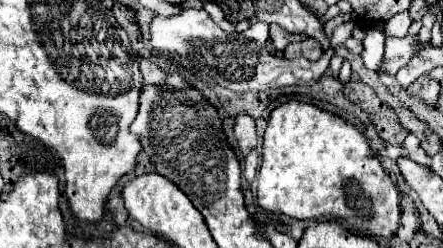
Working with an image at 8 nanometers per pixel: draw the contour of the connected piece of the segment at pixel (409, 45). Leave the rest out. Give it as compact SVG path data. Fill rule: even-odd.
M387 37L385 39L385 57L383 57L383 65L377 73L387 73L387 75L397 75L397 71L407 65L407 61L415 55L415 47L417 45L417 37L403 37L403 39L395 39L395 37Z

